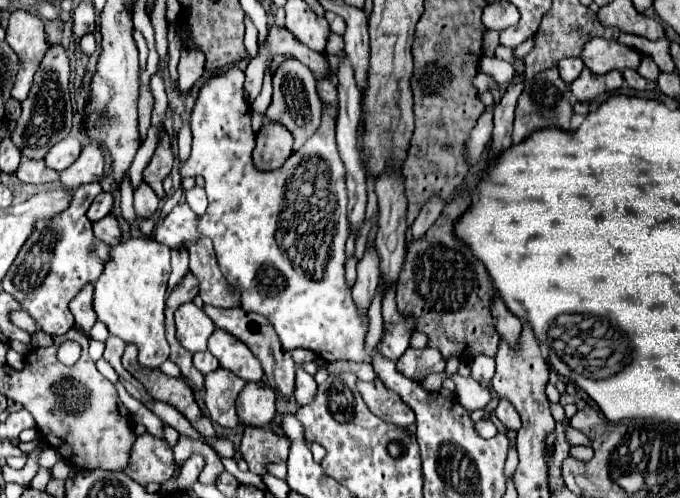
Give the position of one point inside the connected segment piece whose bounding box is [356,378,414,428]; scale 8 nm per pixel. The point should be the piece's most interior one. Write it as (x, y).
(386, 404)

